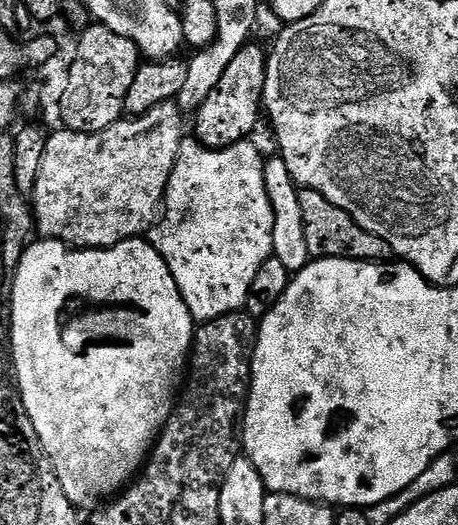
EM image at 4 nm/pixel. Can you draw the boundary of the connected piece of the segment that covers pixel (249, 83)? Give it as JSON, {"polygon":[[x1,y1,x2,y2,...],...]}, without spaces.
{"polygon":[[247,44,236,52,236,60,224,68,224,76,220,76,220,84,212,88,211,95,196,112,198,118,194,122,193,137,210,150,223,150,237,142,247,141,250,133,258,126,258,114,263,113,262,89,266,79,266,60,268,57,265,49]]}

